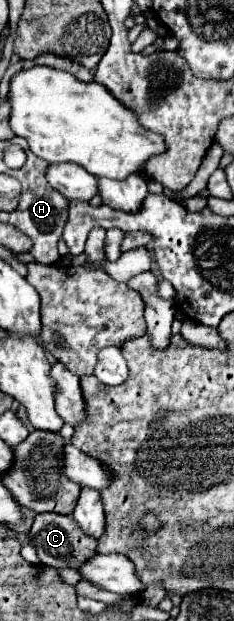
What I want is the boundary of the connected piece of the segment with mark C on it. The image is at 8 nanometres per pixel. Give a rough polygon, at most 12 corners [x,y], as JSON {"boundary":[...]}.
{"boundary":[[37,515],[39,561],[79,569],[97,553],[71,515]]}

